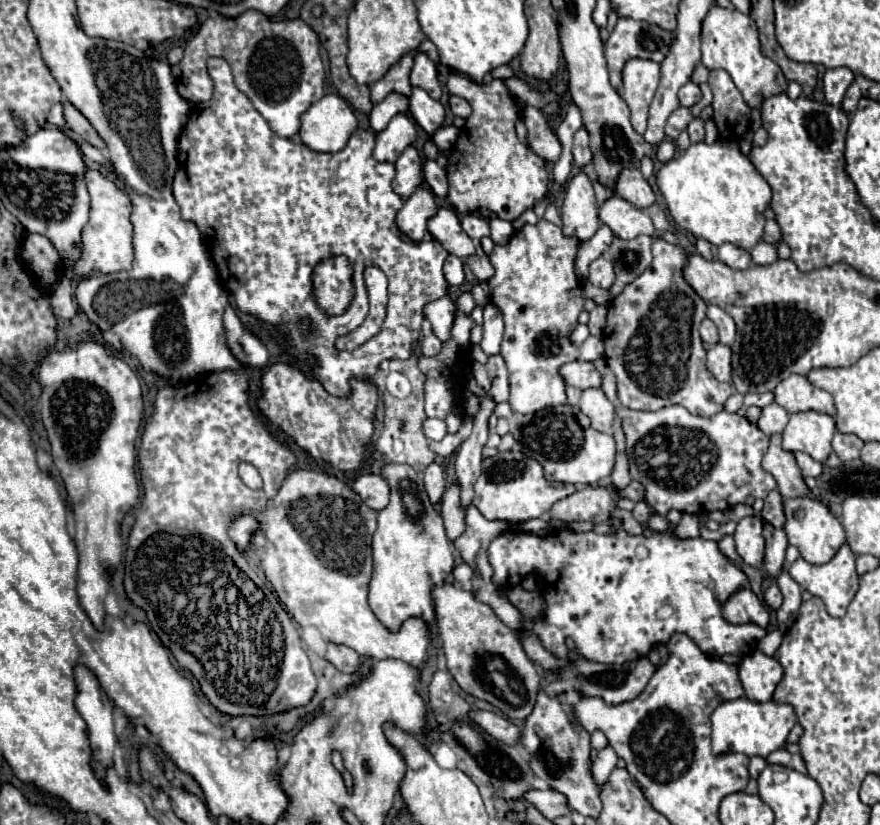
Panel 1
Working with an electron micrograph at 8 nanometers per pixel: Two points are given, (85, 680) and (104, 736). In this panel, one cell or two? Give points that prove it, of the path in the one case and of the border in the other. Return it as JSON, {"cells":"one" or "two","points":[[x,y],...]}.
{"cells":"one","points":[[93,705]]}

